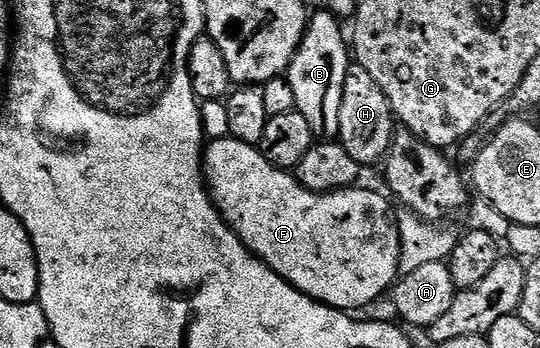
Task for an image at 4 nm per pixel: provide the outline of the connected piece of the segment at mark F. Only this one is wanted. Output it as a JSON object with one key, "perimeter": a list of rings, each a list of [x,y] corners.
{"perimeter":[[[222,136],[223,138],[215,138],[206,143],[203,151],[203,176],[207,184],[211,201],[215,207],[219,209],[219,215],[227,221],[232,232],[239,237],[255,253],[258,258],[269,268],[273,268],[273,272],[277,272],[289,284],[293,284],[301,292],[305,292],[311,298],[323,302],[327,306],[332,306],[338,310],[346,310],[348,312],[359,312],[362,306],[367,306],[370,302],[375,302],[383,293],[390,291],[394,287],[399,273],[399,232],[397,229],[397,218],[393,213],[391,215],[391,206],[378,194],[375,190],[359,190],[360,188],[348,188],[346,190],[332,190],[330,194],[318,194],[312,190],[305,189],[295,177],[294,173],[277,168],[273,164],[269,164],[269,160],[265,160],[265,156],[259,151],[258,146],[250,146],[241,140],[230,136]]]}

